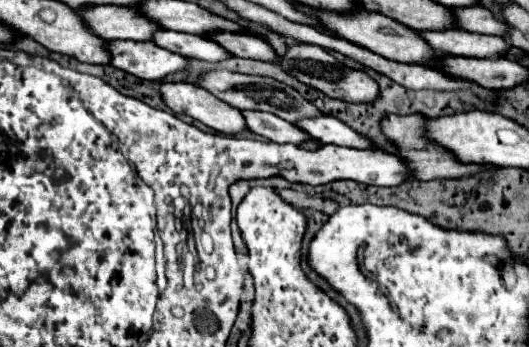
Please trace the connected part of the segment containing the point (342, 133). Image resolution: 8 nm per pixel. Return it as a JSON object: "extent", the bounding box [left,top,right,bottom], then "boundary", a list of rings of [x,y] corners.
{"extent":[298,117,374,149],"boundary":[[[322,117],[322,119],[310,119],[310,123],[298,125],[304,131],[310,131],[310,137],[318,139],[320,143],[328,145],[342,145],[342,147],[354,147],[354,149],[374,149],[372,139],[362,135],[360,131],[348,127],[336,117]]]}

